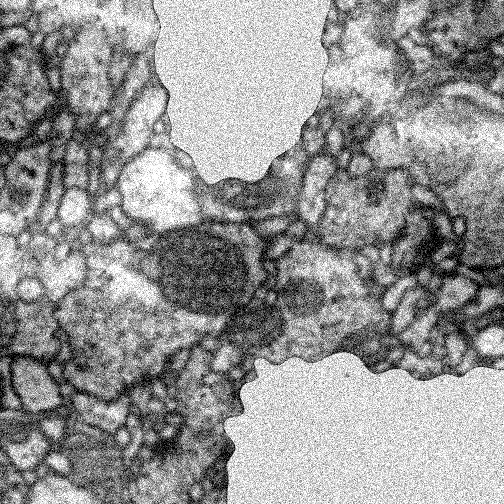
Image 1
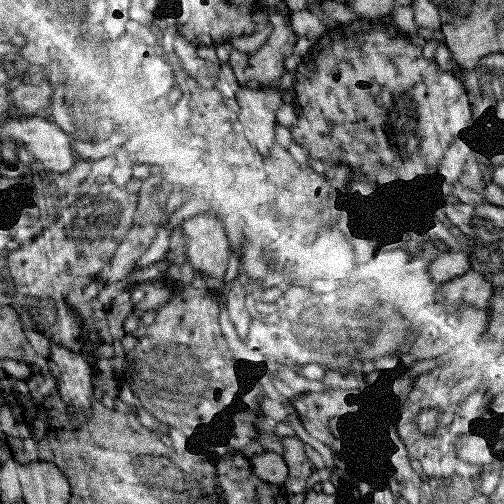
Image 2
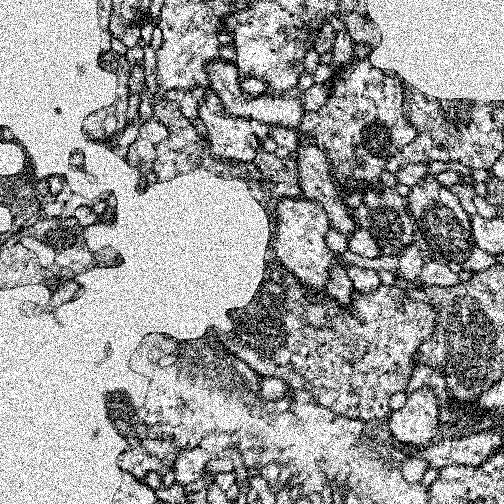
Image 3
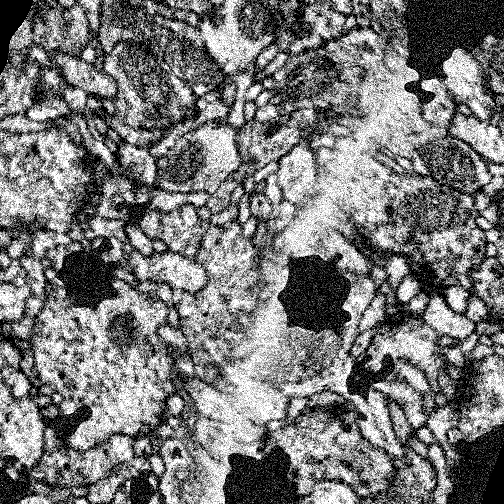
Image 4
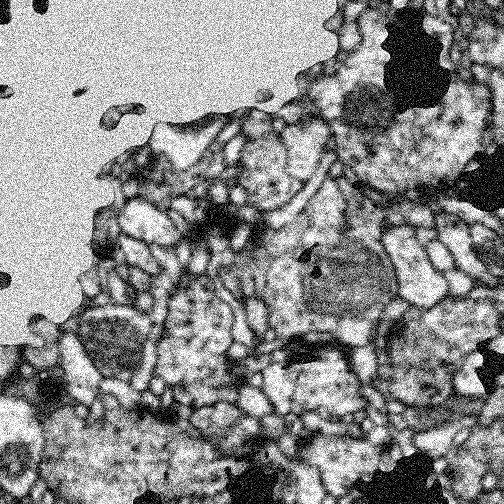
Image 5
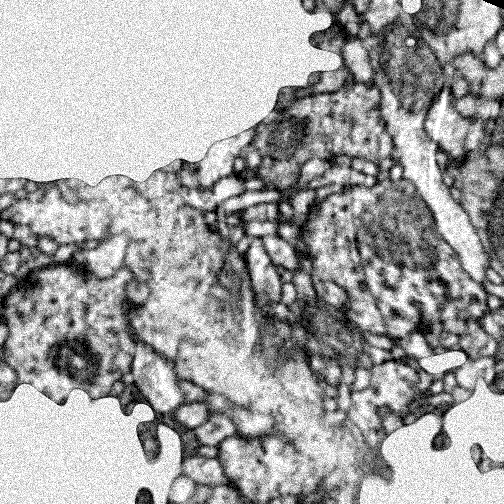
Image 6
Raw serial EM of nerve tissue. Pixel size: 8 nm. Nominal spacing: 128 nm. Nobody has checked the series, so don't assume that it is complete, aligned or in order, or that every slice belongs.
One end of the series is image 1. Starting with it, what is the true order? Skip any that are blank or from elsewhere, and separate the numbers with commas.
1, 3, 6, 2, 4, 5

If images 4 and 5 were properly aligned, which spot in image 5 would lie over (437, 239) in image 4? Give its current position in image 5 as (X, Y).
(198, 370)

